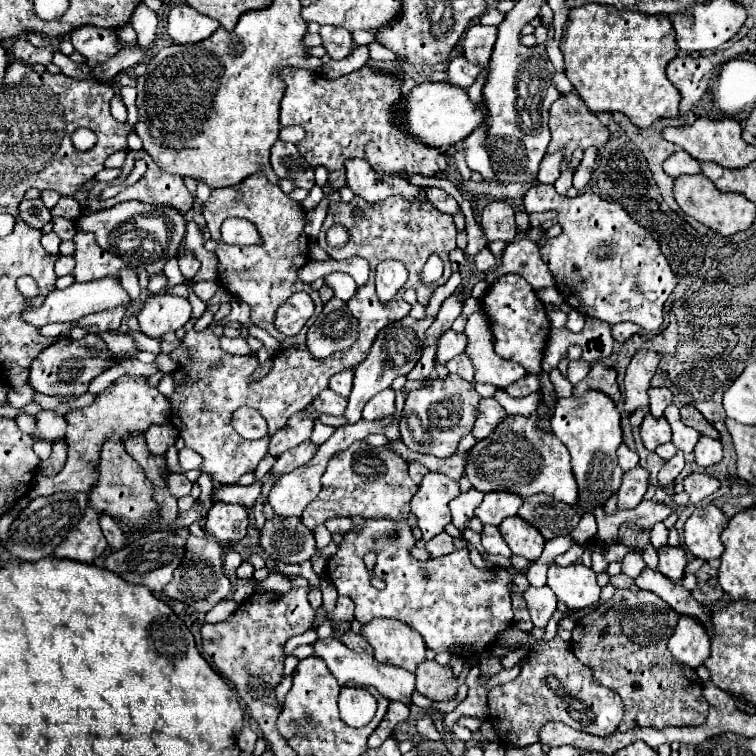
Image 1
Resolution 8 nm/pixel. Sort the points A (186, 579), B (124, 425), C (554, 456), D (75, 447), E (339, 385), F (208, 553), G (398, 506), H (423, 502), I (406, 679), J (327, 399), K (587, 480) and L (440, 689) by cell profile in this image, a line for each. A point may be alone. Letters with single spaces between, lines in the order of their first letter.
A F
B D
C
E
G
H
I
J
K
L

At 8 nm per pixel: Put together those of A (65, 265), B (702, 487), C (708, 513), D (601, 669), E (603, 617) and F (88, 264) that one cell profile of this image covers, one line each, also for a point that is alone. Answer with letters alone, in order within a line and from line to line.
A
B
C
D E
F

